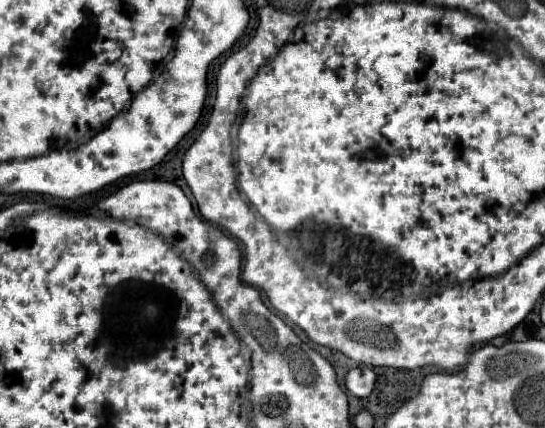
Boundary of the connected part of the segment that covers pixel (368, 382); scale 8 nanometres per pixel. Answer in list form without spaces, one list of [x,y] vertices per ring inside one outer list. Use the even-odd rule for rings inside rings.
[[[355,367],[345,375],[345,387],[355,397],[369,397],[373,391],[375,373],[369,367]]]

